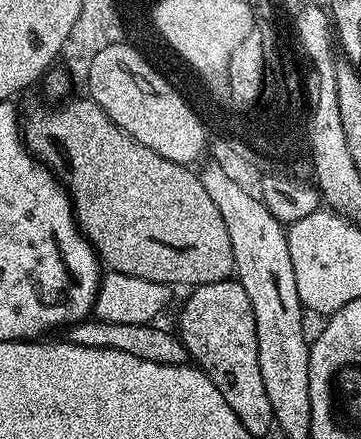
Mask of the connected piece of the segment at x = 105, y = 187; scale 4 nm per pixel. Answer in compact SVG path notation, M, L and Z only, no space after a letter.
M91 96L76 98L73 102L64 100L59 103L60 106L55 110L52 106L36 106L27 115L22 118L22 137L25 146L28 147L28 153L33 158L44 163L45 166L55 167L56 146L60 149L60 162L64 165L64 174L62 173L62 182L66 187L69 198L72 199L72 212L76 215L76 222L84 232L85 238L92 243L96 250L96 256L101 263L111 272L122 272L126 276L138 276L138 280L154 280L166 284L169 288L176 286L188 286L195 288L202 284L214 284L231 279L234 274L234 252L230 248L230 232L226 232L226 224L222 216L218 213L218 207L214 205L214 200L206 193L206 188L202 188L202 180L195 169L178 164L174 160L166 160L166 156L158 156L158 152L153 152L151 148L146 148L146 144L138 144L134 136L130 136L106 112L97 104Z

